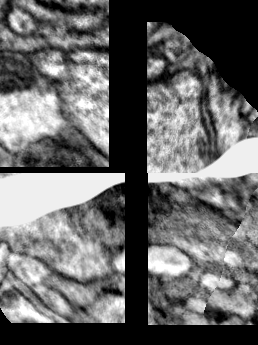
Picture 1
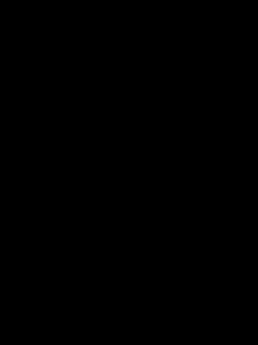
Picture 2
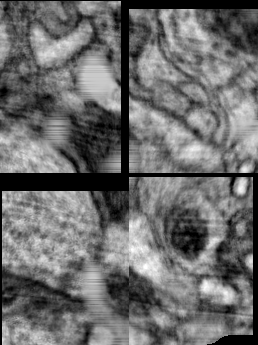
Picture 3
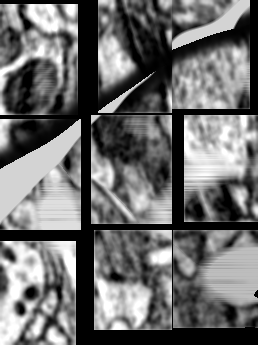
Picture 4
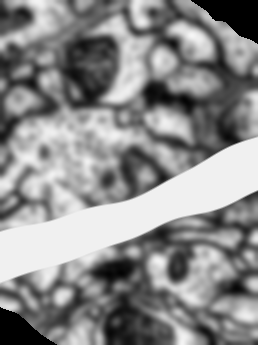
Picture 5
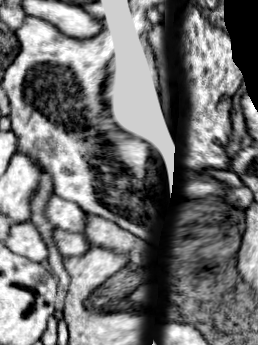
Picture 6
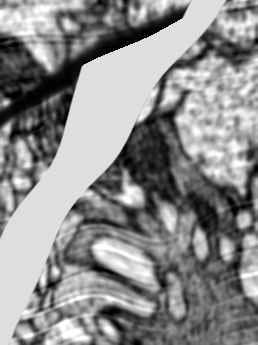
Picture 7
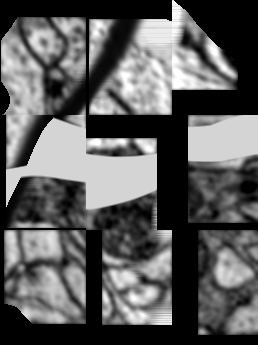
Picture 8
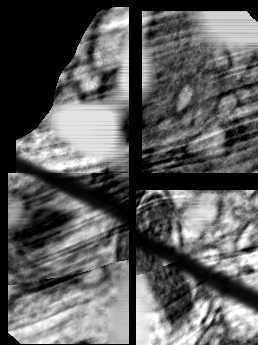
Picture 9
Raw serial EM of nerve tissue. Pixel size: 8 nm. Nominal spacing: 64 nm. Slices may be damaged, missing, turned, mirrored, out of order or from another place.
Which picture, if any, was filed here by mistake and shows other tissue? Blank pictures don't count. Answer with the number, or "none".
5

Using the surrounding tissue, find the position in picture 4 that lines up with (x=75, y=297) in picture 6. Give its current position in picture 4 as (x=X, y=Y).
(x=70, y=288)

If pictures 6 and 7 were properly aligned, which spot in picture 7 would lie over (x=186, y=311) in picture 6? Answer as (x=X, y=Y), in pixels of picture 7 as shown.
(x=220, y=332)

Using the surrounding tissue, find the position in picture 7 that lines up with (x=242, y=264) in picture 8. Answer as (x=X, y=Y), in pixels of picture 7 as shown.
(x=154, y=278)

